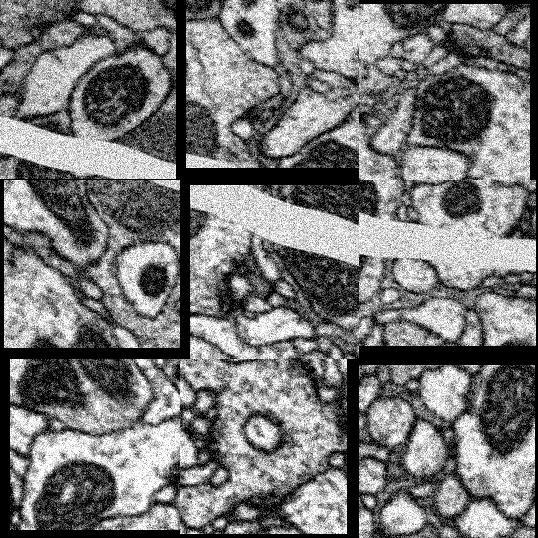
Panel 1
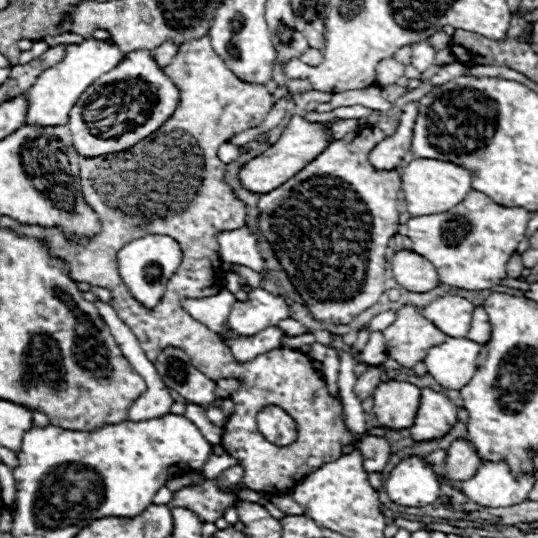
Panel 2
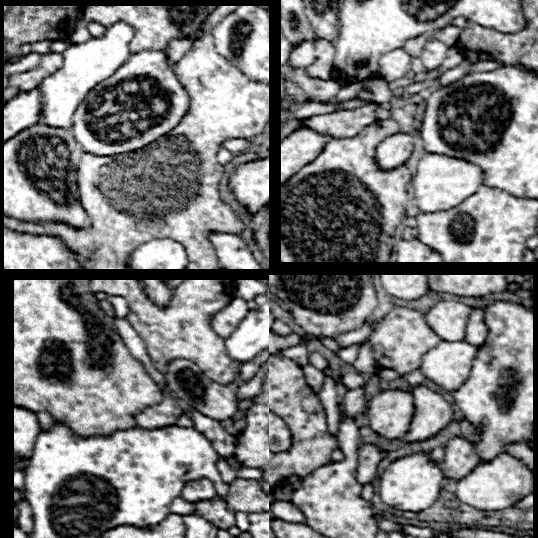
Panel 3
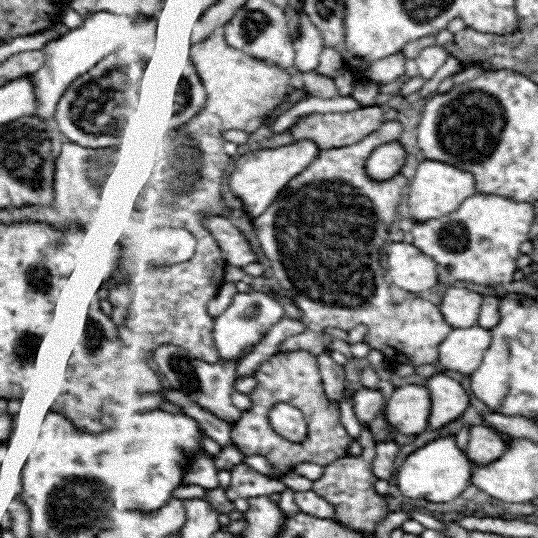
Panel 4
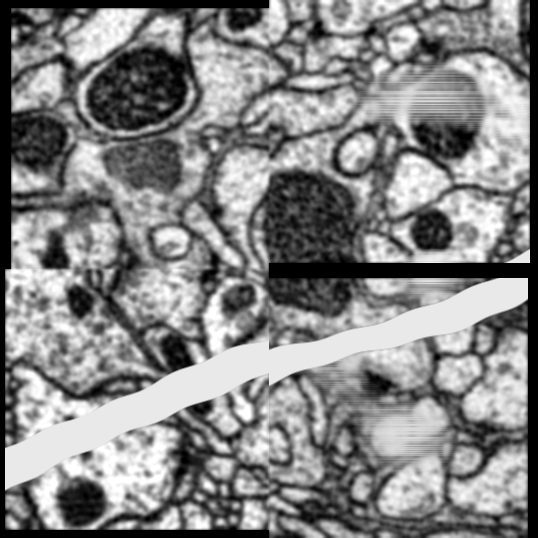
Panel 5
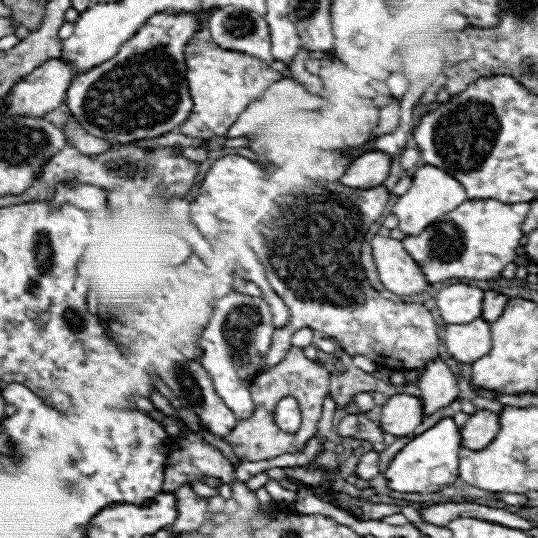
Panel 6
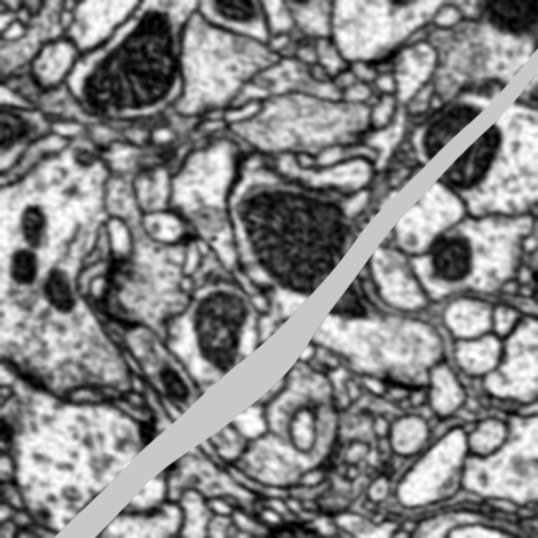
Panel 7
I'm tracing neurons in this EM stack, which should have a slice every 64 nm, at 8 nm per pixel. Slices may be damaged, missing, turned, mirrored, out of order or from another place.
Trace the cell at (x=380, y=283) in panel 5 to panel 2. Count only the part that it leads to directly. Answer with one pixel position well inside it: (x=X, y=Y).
(x=414, y=273)

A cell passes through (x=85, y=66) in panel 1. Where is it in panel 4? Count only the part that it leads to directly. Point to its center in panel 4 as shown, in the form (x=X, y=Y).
(x=67, y=58)

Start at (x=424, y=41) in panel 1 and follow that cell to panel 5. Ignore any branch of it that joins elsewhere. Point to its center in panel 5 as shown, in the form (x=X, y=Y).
(x=401, y=41)

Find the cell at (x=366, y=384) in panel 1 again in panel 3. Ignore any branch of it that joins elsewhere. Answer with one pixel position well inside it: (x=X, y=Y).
(x=355, y=403)

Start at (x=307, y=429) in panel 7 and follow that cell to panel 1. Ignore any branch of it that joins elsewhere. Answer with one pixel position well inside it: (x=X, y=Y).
(x=264, y=435)

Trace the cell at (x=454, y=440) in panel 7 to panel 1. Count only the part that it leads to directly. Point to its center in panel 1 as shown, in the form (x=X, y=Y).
(x=404, y=516)

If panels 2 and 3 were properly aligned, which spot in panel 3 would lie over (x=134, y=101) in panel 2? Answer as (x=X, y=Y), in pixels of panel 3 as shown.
(x=138, y=107)

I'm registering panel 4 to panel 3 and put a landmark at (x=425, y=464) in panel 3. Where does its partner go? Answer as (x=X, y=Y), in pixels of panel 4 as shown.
(x=446, y=457)

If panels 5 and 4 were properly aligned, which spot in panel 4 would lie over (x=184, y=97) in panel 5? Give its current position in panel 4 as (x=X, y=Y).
(x=195, y=101)

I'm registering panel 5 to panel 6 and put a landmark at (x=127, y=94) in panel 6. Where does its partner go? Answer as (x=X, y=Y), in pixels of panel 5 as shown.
(x=135, y=84)

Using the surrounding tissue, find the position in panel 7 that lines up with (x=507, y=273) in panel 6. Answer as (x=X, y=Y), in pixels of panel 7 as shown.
(x=515, y=291)

